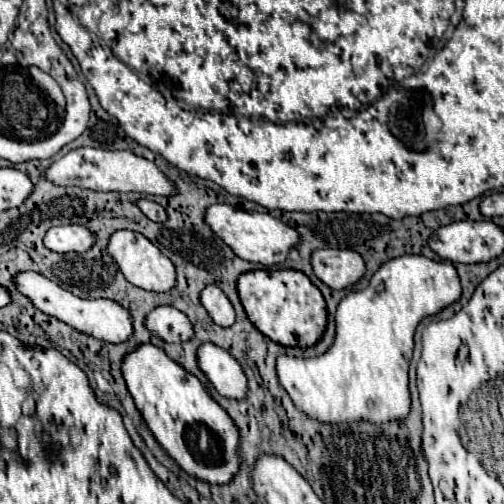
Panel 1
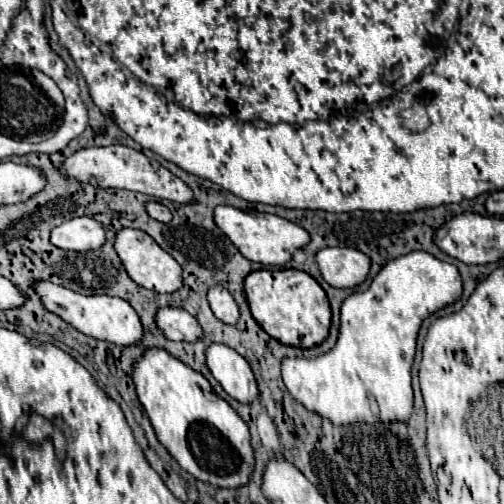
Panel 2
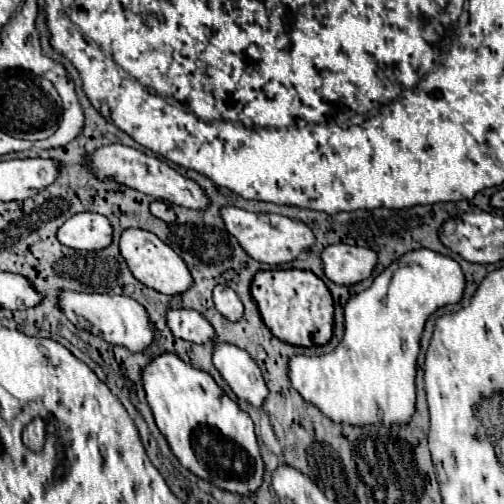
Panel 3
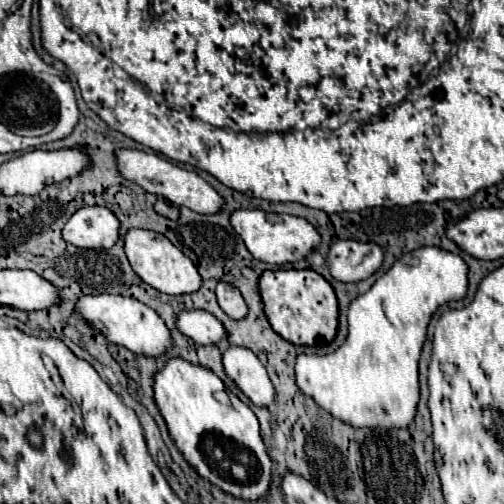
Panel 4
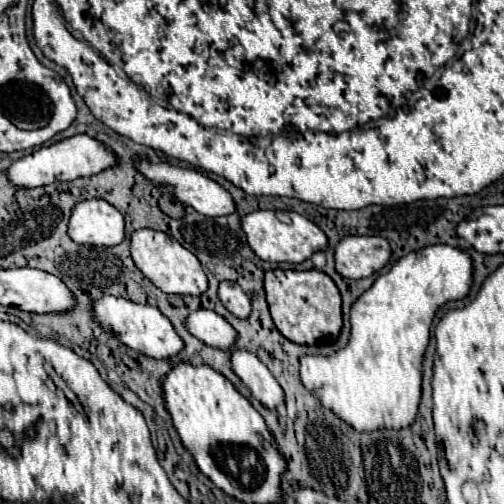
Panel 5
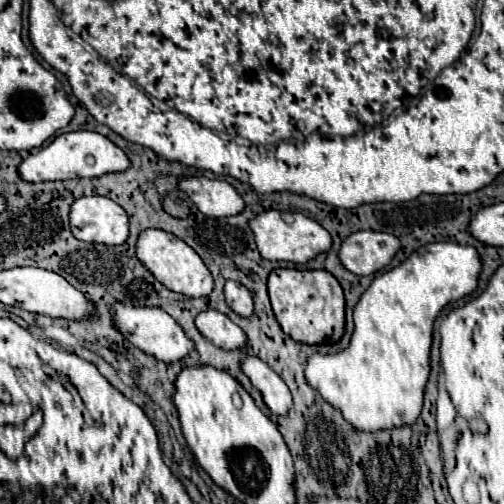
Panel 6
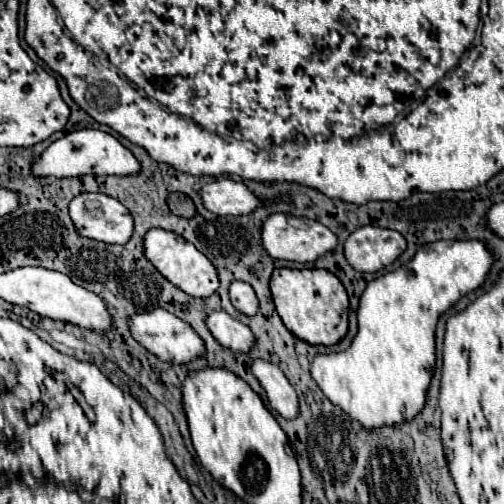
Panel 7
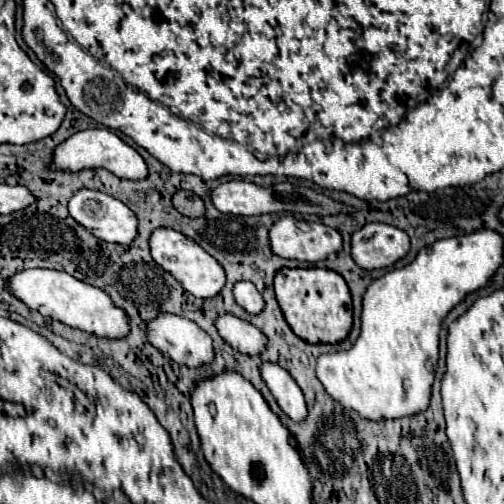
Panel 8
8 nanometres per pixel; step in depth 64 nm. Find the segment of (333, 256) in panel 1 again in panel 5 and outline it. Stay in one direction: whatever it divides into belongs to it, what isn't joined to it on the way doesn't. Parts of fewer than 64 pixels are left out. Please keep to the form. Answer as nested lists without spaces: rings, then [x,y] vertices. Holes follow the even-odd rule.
[[[346,236],[336,246],[334,260],[342,278],[368,278],[390,260],[390,244],[378,236]]]

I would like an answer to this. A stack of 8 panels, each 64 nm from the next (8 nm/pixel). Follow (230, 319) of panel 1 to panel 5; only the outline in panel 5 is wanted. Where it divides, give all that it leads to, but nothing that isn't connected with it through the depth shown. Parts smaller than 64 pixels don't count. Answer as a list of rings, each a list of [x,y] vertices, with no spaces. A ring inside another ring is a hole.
[[[220,282],[218,296],[228,312],[232,312],[236,318],[248,318],[250,314],[250,300],[244,294],[244,290],[234,282]]]

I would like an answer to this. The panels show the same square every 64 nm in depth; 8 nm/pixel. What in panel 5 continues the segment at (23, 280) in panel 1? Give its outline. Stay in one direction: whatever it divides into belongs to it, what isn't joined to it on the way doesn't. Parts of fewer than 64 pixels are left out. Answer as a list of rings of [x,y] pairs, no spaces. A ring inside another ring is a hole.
[[[102,296],[100,300],[92,302],[92,312],[102,328],[110,330],[122,344],[140,354],[150,358],[170,358],[182,350],[182,340],[178,338],[170,320],[156,306],[136,304],[120,296]]]

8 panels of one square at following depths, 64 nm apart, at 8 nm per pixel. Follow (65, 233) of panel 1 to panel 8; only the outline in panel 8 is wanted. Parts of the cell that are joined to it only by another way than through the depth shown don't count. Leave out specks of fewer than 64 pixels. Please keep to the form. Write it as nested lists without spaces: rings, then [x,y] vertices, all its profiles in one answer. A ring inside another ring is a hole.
[[[80,190],[68,202],[70,216],[98,240],[130,244],[136,238],[138,220],[120,200],[94,190]]]

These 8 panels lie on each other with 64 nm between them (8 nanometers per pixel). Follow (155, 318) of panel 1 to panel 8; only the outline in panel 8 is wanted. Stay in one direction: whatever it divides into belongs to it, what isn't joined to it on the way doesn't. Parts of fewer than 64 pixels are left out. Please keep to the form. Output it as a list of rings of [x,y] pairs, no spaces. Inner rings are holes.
[[[232,314],[216,316],[216,330],[226,344],[242,354],[260,354],[266,346],[266,336],[256,326]]]

